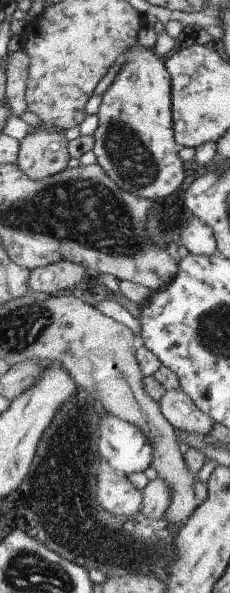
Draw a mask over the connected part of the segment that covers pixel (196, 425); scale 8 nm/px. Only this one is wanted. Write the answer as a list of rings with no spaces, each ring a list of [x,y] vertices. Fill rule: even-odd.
[[[181,389],[164,390],[158,405],[163,417],[177,432],[205,436],[213,427],[213,419],[203,413]]]

